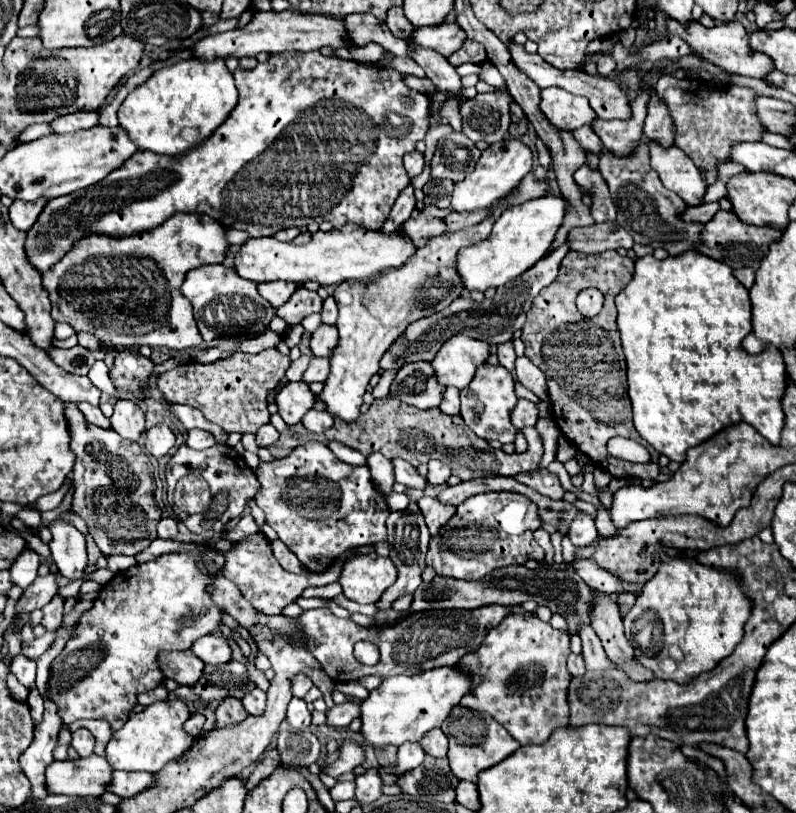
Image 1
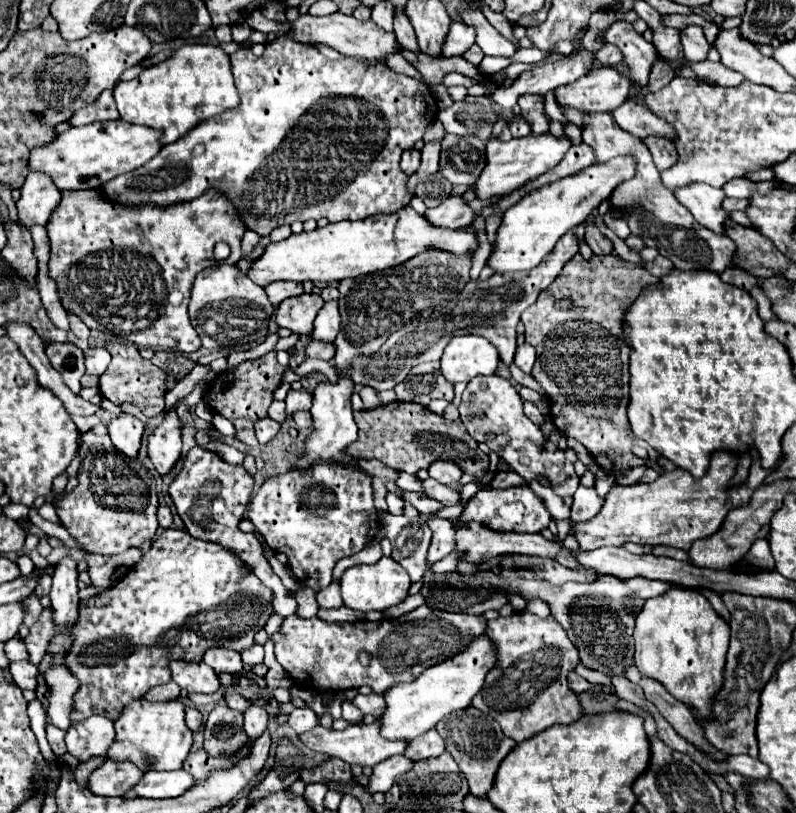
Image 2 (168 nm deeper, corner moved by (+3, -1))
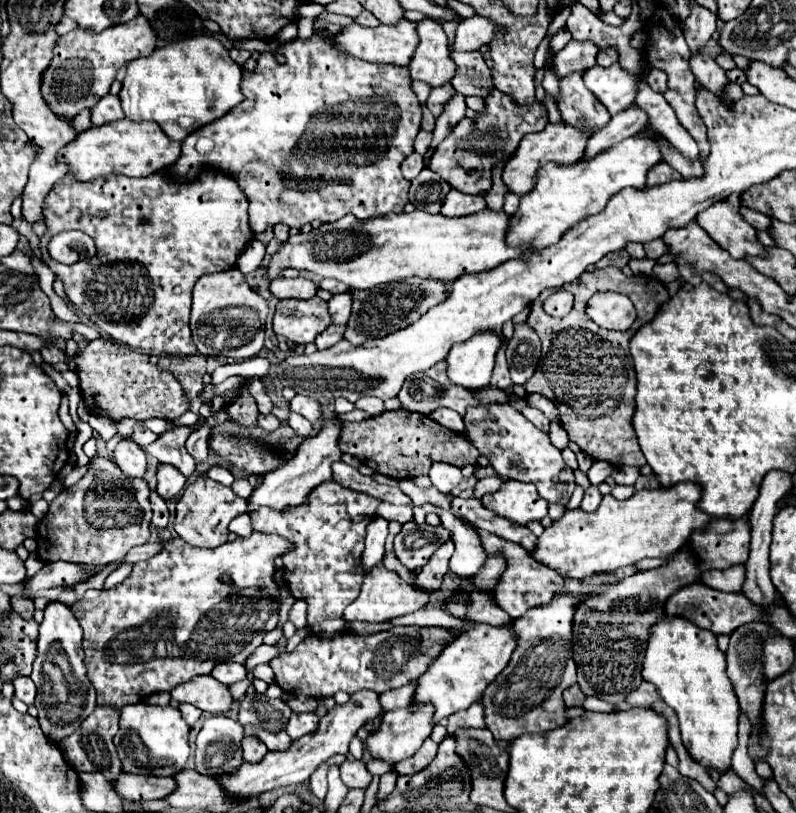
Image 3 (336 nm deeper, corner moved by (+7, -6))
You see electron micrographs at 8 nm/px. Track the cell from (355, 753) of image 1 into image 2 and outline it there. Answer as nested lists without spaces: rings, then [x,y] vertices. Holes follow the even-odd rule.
[[[375,720],[373,724],[355,724],[355,726],[347,726],[345,730],[329,730],[323,728],[321,724],[315,726],[311,732],[305,732],[299,736],[301,742],[315,742],[315,748],[327,756],[337,756],[343,762],[347,762],[349,766],[353,764],[361,764],[361,766],[375,766],[381,760],[385,760],[387,756],[395,756],[401,754],[405,750],[407,744],[403,742],[393,742],[393,740],[383,740],[383,736],[379,736],[379,720]]]

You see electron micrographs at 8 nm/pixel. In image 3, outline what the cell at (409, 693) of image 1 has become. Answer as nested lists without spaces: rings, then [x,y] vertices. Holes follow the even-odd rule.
[[[473,625],[469,631],[459,635],[453,643],[449,643],[443,653],[431,663],[427,673],[417,681],[417,693],[413,697],[415,703],[433,703],[435,705],[435,721],[449,717],[455,711],[467,709],[471,703],[479,701],[485,687],[495,681],[495,677],[507,667],[513,651],[517,647],[517,633],[513,625]]]

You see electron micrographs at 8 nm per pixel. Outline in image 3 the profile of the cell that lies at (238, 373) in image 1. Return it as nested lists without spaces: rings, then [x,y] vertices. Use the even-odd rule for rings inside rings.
[[[245,387],[241,389],[241,395],[231,405],[227,405],[227,411],[229,411],[229,417],[231,419],[243,423],[245,427],[257,425],[259,409],[257,409],[257,403],[253,401],[253,397],[247,393]]]

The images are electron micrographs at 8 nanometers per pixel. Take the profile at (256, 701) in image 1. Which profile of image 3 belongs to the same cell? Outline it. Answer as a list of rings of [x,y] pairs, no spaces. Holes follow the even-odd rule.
[[[245,737],[243,739],[243,761],[247,763],[259,763],[267,753],[267,747],[257,737]]]

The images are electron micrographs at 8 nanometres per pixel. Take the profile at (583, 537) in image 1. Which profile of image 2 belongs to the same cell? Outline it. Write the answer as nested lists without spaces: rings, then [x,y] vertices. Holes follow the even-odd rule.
[[[579,486],[577,492],[573,494],[573,504],[571,504],[571,520],[575,524],[591,520],[599,508],[603,506],[603,498],[595,492],[595,488],[585,488]]]

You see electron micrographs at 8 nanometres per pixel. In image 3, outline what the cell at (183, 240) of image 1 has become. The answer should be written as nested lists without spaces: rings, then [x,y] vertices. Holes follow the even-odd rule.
[[[203,169],[203,173],[199,173],[199,177],[195,181],[171,181],[169,173],[167,171],[159,171],[159,173],[153,173],[149,177],[143,177],[143,179],[131,179],[131,177],[125,177],[125,175],[107,175],[107,177],[97,177],[97,179],[91,179],[91,181],[79,181],[75,175],[67,173],[63,179],[59,179],[53,189],[49,191],[49,195],[45,197],[45,203],[43,203],[43,217],[45,217],[45,225],[47,225],[47,231],[45,235],[41,237],[39,241],[39,247],[41,247],[41,259],[49,265],[49,269],[63,279],[63,285],[65,285],[65,295],[67,299],[77,307],[77,311],[81,311],[99,331],[103,331],[105,335],[113,337],[115,341],[119,343],[127,343],[131,347],[139,347],[141,351],[157,351],[157,353],[175,353],[175,355],[193,355],[197,353],[197,347],[191,339],[191,329],[189,329],[189,313],[191,313],[191,289],[193,285],[197,283],[199,277],[207,275],[207,273],[219,273],[219,271],[227,271],[231,267],[235,267],[235,261],[237,261],[237,255],[253,241],[253,231],[249,229],[249,215],[247,215],[247,207],[249,207],[249,201],[247,201],[247,195],[241,191],[241,187],[237,185],[235,177],[231,173],[223,173],[219,169]],[[141,217],[147,219],[147,223],[141,223]],[[73,229],[79,229],[79,231],[85,231],[87,235],[91,235],[95,239],[95,245],[97,245],[97,253],[91,257],[91,259],[85,259],[85,261],[79,261],[75,265],[63,265],[63,263],[57,263],[49,257],[49,251],[47,251],[47,243],[53,235],[61,233],[61,231],[73,231]]]

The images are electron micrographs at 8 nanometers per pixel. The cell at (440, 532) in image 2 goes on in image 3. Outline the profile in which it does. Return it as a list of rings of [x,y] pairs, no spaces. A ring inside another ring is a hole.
[[[451,543],[441,545],[433,553],[431,561],[419,571],[415,587],[421,589],[421,591],[427,591],[427,593],[439,591],[441,583],[443,583],[443,575],[449,571],[449,559],[451,559],[451,555],[453,555],[453,545]]]

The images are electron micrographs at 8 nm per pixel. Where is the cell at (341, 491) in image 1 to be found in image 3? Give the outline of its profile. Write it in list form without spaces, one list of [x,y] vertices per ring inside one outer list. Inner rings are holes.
[[[325,481],[311,493],[307,505],[289,509],[287,513],[273,513],[273,509],[259,509],[251,513],[253,529],[279,533],[295,541],[295,553],[283,557],[283,577],[295,599],[307,603],[307,623],[315,625],[325,619],[343,615],[343,609],[359,597],[359,589],[367,569],[361,569],[361,553],[365,549],[365,527],[375,517],[379,499],[339,489],[335,481]]]

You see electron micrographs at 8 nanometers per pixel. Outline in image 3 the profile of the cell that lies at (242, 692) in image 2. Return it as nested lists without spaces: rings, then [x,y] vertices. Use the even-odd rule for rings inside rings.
[[[263,693],[245,695],[241,699],[239,723],[241,725],[263,725],[271,733],[285,731],[291,717],[291,709],[281,699],[269,699]]]

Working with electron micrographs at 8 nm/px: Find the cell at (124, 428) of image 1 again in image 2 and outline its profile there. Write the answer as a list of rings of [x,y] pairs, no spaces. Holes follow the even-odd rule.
[[[121,414],[111,420],[109,424],[109,436],[113,446],[123,452],[129,458],[137,456],[137,450],[141,446],[141,436],[143,436],[143,422],[137,420],[131,414]]]

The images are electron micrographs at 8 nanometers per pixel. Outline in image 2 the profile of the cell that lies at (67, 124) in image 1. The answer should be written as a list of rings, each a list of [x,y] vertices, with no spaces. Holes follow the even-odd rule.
[[[107,90],[103,92],[95,104],[89,104],[87,108],[81,108],[79,112],[75,112],[69,120],[71,126],[85,126],[91,122],[101,122],[101,120],[117,120],[119,112],[115,108],[115,100],[113,100],[113,92]]]

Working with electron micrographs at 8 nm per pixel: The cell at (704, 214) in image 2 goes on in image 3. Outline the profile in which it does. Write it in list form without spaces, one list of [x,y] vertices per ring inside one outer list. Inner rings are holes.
[[[731,195],[719,205],[699,213],[697,223],[735,259],[765,257],[765,247],[755,237],[757,231],[739,213],[739,195]]]

